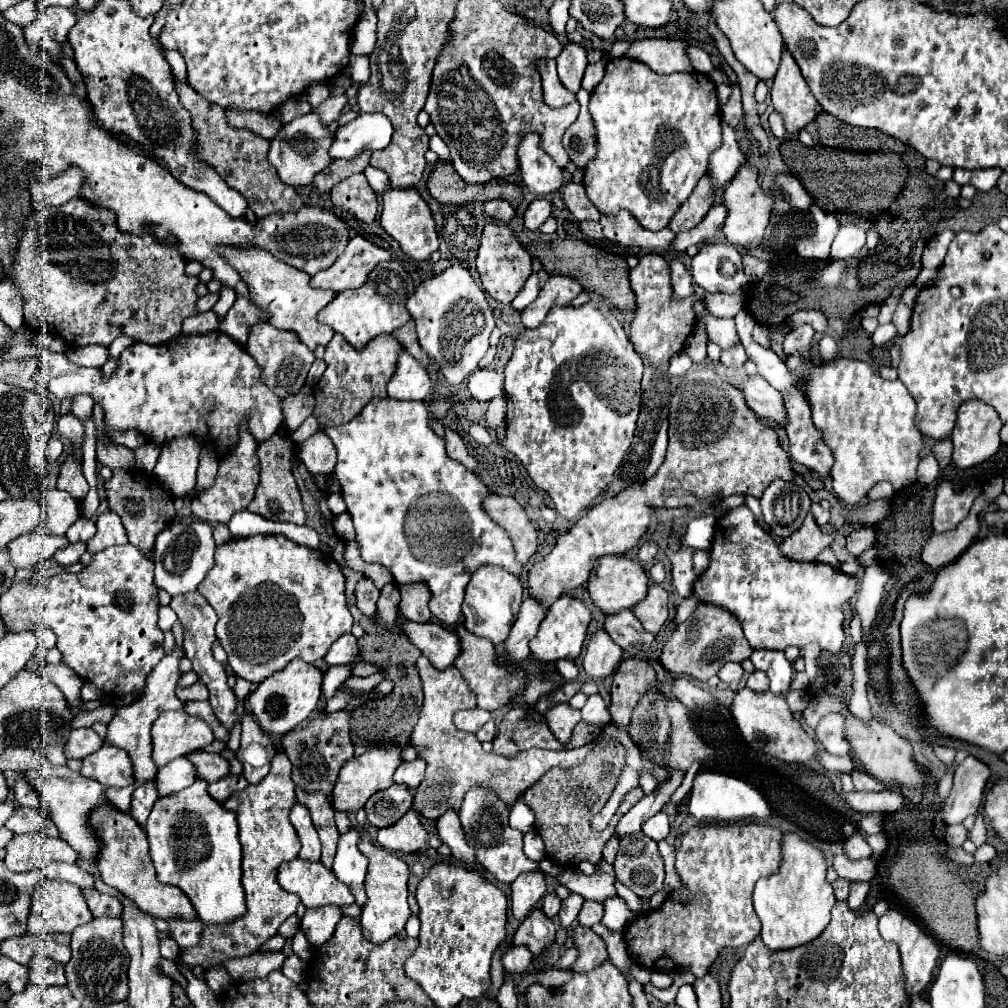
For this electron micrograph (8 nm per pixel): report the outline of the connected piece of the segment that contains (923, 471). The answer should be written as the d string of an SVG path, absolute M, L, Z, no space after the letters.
M928 454L928 456L922 458L920 464L918 464L918 480L920 480L922 484L930 484L930 482L936 480L938 470L940 470L940 468L938 468L938 462L936 462L934 454Z

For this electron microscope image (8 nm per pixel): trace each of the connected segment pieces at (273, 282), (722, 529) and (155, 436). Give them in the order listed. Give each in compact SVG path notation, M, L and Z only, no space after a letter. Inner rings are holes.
M226 246L224 254L226 260L238 270L242 280L248 284L252 302L270 314L270 324L274 328L298 334L300 342L304 342L310 350L314 350L316 346L326 346L332 340L334 330L318 322L318 312L336 296L336 292L312 288L310 276L306 272L276 260L272 254L268 254L258 246L248 248Z
M740 506L736 510L730 510L726 512L718 522L716 522L716 536L714 536L714 542L712 542L712 548L710 548L710 566L704 574L700 574L700 578L694 582L694 594L702 600L702 602L708 602L708 604L718 604L726 610L730 610L740 622L742 622L742 628L744 630L764 630L764 650L786 650L788 646L796 646L796 648L804 648L808 642L818 642L822 650L828 650L832 654L838 654L842 644L844 644L844 614L842 614L842 606L852 598L856 596L858 592L858 580L854 576L848 576L844 574L842 570L834 568L834 566L822 566L820 562L794 562L794 560L788 560L780 554L778 550L778 544L776 540L758 526L758 522L754 520L752 512L746 508L746 506Z
M222 332L196 334L196 336L184 334L160 346L136 342L134 346L126 348L120 354L116 372L106 378L102 376L102 370L98 368L84 368L84 366L68 362L64 352L46 350L38 356L38 360L48 364L48 370L50 370L48 388L54 396L62 400L62 398L76 398L78 394L90 394L104 408L108 426L116 430L128 430L128 428L138 430L150 442L156 442L156 444L166 444L168 440L176 436L196 434L200 438L212 440L216 444L218 456L226 456L238 440L238 426L242 418L248 418L248 424L250 424L248 428L256 436L258 442L264 442L282 426L280 398L260 380L260 366L252 360L252 356L242 346L238 346L232 338L228 338Z

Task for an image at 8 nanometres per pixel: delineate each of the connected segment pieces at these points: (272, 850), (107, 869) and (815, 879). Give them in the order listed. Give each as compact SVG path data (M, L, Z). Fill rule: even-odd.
M278 750L272 758L272 768L260 784L246 786L246 790L232 794L224 802L224 806L228 810L234 810L238 818L238 834L242 844L242 886L246 890L248 910L240 920L228 926L206 926L200 942L180 952L180 958L190 968L198 964L206 970L212 966L222 966L226 958L254 954L270 936L276 934L278 926L296 912L300 898L296 894L286 892L276 880L278 866L282 862L294 860L300 852L298 834L288 820L288 814L294 804L296 792L294 782L290 778L290 760L284 756L282 750Z
M104 804L92 816L92 826L100 830L100 836L104 840L104 850L100 852L100 858L98 858L98 872L108 886L124 892L128 898L132 898L140 906L140 910L144 910L146 914L152 914L154 918L162 918L162 920L174 920L174 918L194 920L196 918L196 912L192 910L188 896L182 890L162 884L156 878L156 870L148 854L148 836L144 834L144 828L140 828L130 814L122 814L110 804Z
M786 832L782 836L782 864L780 870L768 878L756 882L754 888L754 910L762 920L760 938L770 950L784 950L802 946L818 938L830 922L830 910L836 902L832 884L826 880L826 858L824 854L804 842L798 834Z

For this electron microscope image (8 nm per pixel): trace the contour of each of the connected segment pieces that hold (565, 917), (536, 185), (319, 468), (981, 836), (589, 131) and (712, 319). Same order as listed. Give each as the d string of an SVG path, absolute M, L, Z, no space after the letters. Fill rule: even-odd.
M570 892L570 896L566 900L562 900L562 908L558 912L558 918L560 918L562 928L568 928L576 920L582 902L584 902L584 898L580 894L574 894L574 892Z
M538 134L524 136L518 150L520 172L530 192L546 196L560 190L560 186L564 186L566 176L564 170L556 166L556 162L552 162L552 158L538 146L538 142L540 142Z
M324 432L298 444L298 456L312 474L332 474L336 464L336 448Z
M978 816L978 818L976 818L976 824L974 824L974 828L970 830L970 838L972 838L972 842L976 844L977 848L987 842L987 828L982 816Z
M580 88L576 94L576 100L580 104L580 114L576 122L566 128L562 142L570 160L574 160L578 168L584 168L590 162L590 158L594 158L596 154L596 130L592 126L592 116L588 112L590 92Z
M696 298L696 302L694 302L694 312L706 324L706 332L708 332L710 342L716 342L722 350L734 346L736 328L734 328L734 320L732 318L716 318L716 316L712 316L710 312L706 312L702 308L700 298Z

